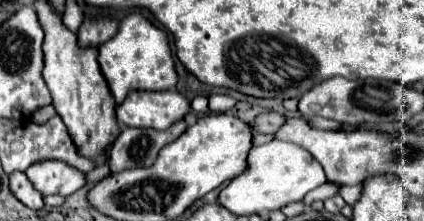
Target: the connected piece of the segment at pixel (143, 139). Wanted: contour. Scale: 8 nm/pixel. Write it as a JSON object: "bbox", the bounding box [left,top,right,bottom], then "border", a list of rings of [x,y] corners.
{"bbox":[109,120,187,172],"border":[[[187,120],[173,122],[169,130],[149,130],[149,128],[129,128],[125,126],[109,152],[111,172],[121,172],[127,168],[149,166],[155,162],[159,150],[173,142],[185,128]]]}

